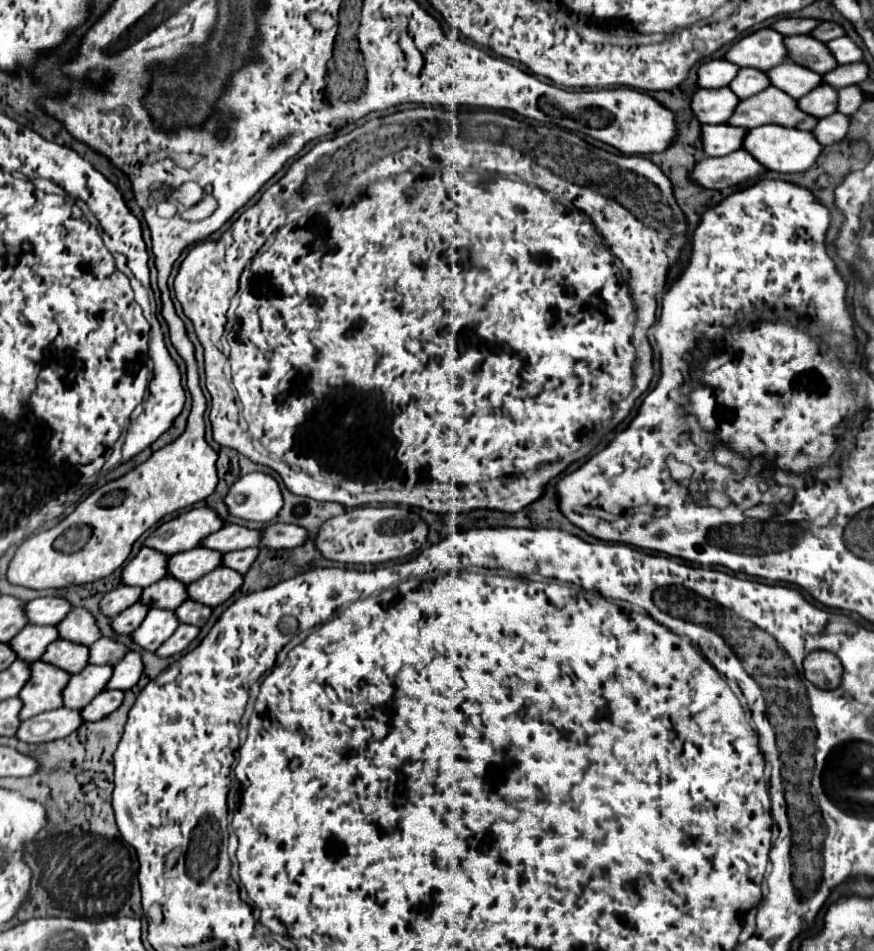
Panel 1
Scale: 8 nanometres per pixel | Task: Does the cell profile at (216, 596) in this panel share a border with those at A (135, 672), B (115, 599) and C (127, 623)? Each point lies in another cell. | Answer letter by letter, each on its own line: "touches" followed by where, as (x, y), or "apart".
A: apart
B: apart
C: apart

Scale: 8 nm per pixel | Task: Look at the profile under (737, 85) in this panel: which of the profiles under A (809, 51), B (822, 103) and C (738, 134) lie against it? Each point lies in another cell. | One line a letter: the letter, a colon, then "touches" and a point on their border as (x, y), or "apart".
A: apart
B: apart
C: apart

